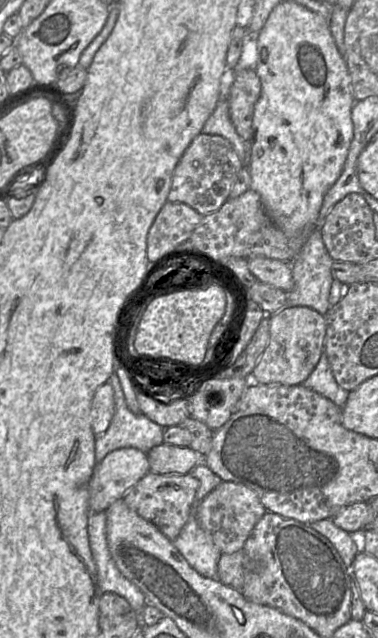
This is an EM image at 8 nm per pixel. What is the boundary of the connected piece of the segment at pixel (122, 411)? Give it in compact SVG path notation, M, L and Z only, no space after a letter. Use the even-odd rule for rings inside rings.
M115 373L111 375L109 383L114 389L115 414L106 432L95 439L95 463L120 448L136 448L147 454L153 447L163 443L165 428L142 413L130 411Z

